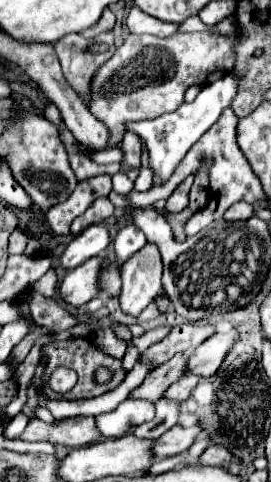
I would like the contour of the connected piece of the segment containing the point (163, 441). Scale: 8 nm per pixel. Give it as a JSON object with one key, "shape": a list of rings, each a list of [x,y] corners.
{"shape":[[[195,423],[191,427],[181,427],[181,425],[171,427],[155,441],[153,457],[161,459],[161,457],[171,457],[171,455],[179,455],[187,451],[193,445],[193,441],[199,437],[201,431],[203,431],[201,423]]]}

